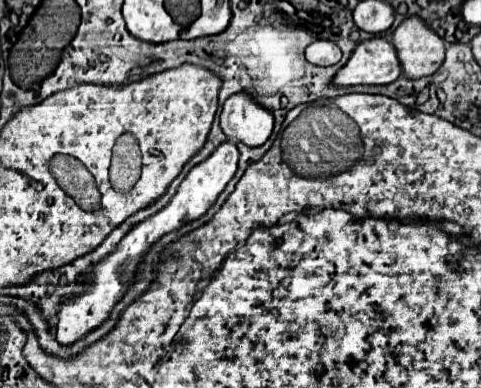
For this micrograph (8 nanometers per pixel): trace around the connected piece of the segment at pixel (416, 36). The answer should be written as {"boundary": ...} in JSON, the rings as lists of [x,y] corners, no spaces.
{"boundary":[[[415,16],[397,26],[391,44],[395,46],[403,74],[411,80],[431,76],[445,60],[445,42],[423,20],[415,20]]]}

